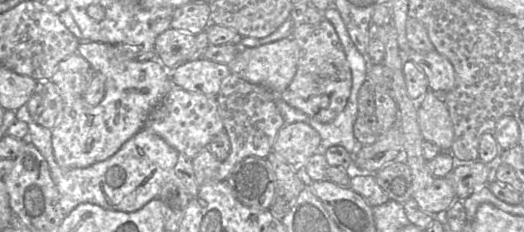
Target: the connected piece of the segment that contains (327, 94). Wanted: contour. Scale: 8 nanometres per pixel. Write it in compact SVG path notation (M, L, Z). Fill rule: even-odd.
M326 19L319 23L300 24L292 31L299 48L297 71L289 86L279 96L292 108L316 119L321 123L333 121L346 107L352 89L352 73L342 44L334 26Z

